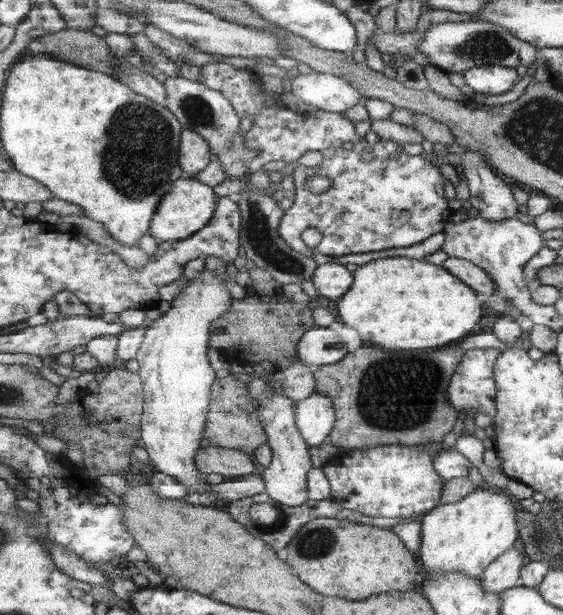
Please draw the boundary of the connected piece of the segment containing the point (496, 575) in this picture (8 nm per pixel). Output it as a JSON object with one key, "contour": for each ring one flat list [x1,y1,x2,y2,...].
{"contour":[[517,544,501,557,498,557,486,569,481,577,483,588,488,593,503,593,507,589,521,586,521,571,529,562,522,545]]}

